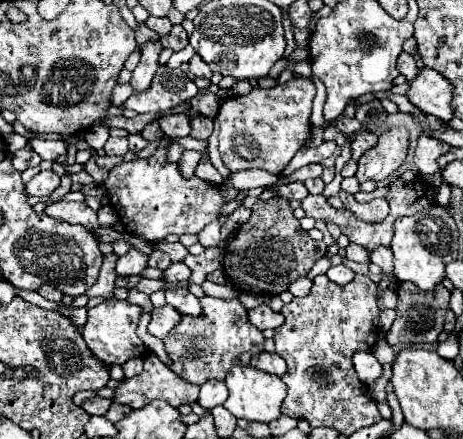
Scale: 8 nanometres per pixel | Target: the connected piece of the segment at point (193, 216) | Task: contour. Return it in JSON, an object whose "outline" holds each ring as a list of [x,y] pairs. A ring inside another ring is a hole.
{"outline":[[[162,138],[154,156],[116,164],[104,182],[110,204],[118,212],[126,230],[130,234],[142,236],[150,244],[164,240],[168,234],[198,234],[204,224],[218,220],[220,208],[226,204],[222,186],[210,184],[198,176],[184,178],[178,164],[170,164],[166,160],[168,146],[170,140]]]}

